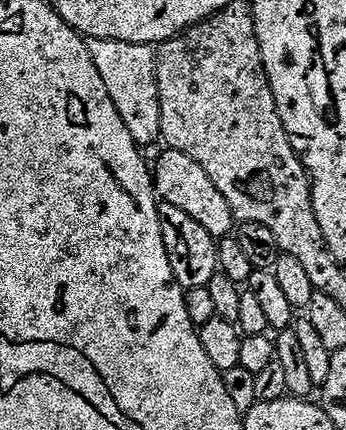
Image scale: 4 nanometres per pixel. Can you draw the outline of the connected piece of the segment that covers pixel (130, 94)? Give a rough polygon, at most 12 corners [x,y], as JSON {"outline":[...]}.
{"outline":[[98,40],[95,59],[142,145],[163,132],[152,47]]}

